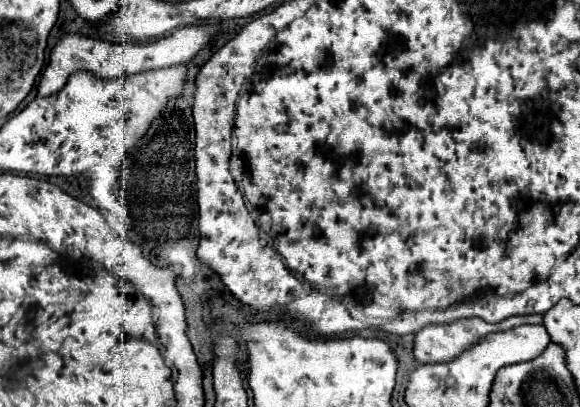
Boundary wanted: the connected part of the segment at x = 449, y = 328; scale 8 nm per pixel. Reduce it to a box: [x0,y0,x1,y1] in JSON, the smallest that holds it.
[414,315,544,363]

